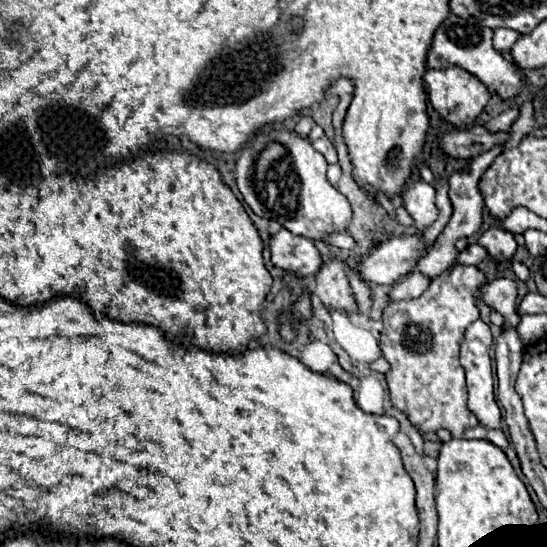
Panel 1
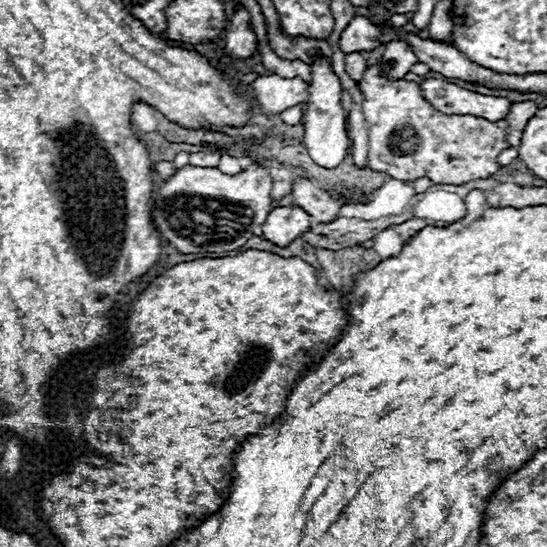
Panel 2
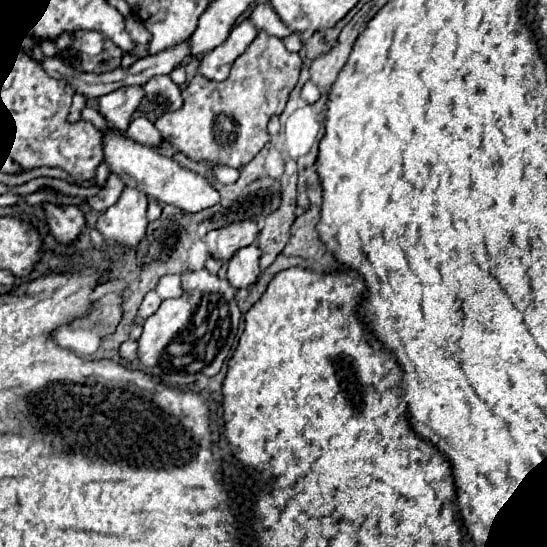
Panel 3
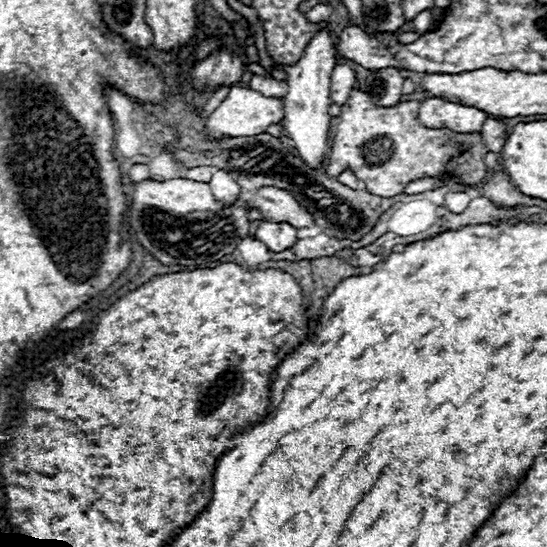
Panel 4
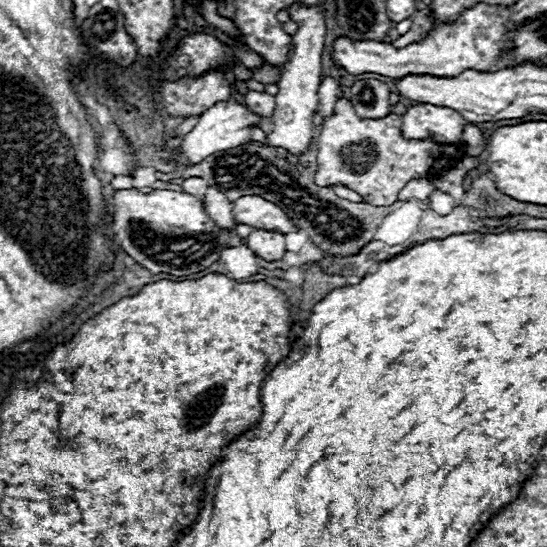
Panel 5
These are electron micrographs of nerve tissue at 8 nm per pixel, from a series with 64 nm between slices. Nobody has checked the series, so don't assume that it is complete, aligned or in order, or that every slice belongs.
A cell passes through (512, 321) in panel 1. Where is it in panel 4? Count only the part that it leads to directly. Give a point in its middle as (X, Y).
(385, 87)

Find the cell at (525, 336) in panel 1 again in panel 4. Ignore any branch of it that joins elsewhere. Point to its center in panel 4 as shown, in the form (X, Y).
(423, 23)

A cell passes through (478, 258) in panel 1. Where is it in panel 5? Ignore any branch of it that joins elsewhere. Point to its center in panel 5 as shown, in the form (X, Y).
(328, 93)

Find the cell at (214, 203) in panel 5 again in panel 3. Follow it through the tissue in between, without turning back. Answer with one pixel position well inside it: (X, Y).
(169, 286)

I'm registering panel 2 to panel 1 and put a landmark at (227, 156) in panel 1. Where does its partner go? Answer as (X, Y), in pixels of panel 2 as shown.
(170, 252)

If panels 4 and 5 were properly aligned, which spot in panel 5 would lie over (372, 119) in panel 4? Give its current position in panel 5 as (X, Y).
(359, 126)

